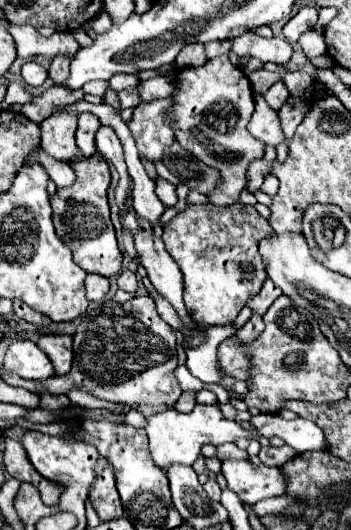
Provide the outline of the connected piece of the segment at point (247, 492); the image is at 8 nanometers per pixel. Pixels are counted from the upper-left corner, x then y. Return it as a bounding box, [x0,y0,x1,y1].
[221,460,283,504]

